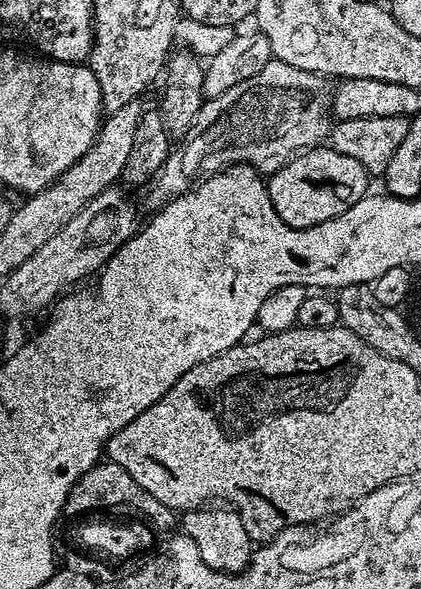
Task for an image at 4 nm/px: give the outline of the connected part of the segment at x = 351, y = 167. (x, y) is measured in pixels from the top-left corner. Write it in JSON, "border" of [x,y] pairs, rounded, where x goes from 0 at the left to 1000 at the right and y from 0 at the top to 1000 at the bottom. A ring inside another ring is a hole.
{"border":[[[736,251],[694,268],[637,304],[644,346],[667,372],[705,390],[739,387],[824,360],[879,321],[881,297],[853,272],[789,251]],[[869,321],[869,323],[867,323]]]}

